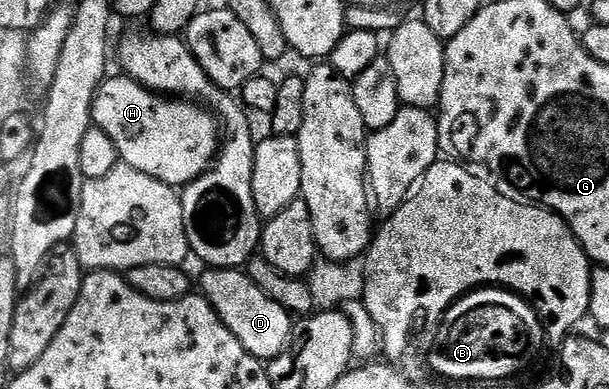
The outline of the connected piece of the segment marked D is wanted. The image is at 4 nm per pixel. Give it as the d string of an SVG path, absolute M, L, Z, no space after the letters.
M206 269L203 270L201 294L216 309L220 321L244 345L248 354L260 360L275 359L290 342L292 316L287 308L276 305L242 269Z

